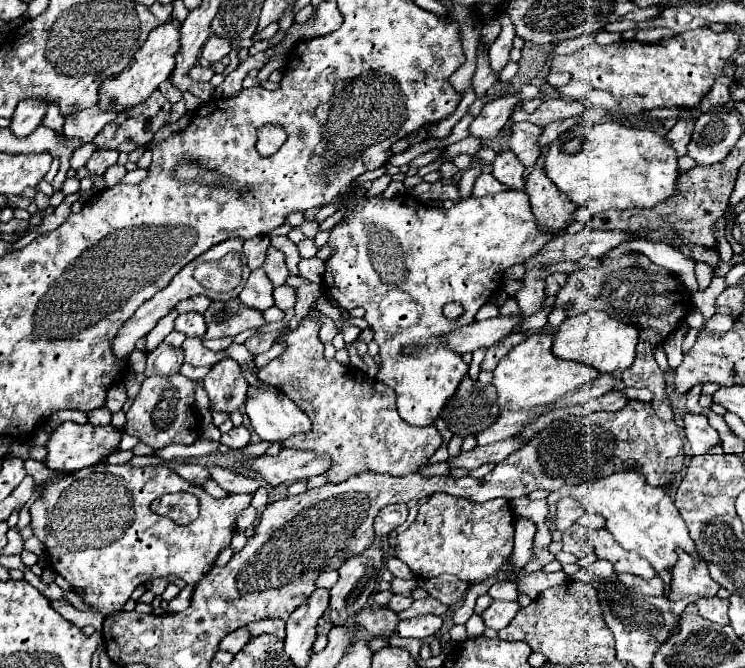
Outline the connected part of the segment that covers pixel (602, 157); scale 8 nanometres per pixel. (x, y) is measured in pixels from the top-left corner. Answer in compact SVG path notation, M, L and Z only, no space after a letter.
M594 123L592 127L574 125L572 129L564 131L554 143L550 143L544 169L554 185L564 191L572 203L586 207L594 215L606 213L608 209L652 209L678 193L680 177L678 157L672 153L672 145L668 145L666 137L654 131L630 129L620 123Z

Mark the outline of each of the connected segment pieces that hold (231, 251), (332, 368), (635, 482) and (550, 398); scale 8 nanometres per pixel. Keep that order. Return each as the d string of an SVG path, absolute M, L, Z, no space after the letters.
M240 239L222 241L220 245L214 245L212 249L208 249L208 253L202 253L200 257L196 257L196 261L190 261L184 269L180 269L160 293L156 293L148 303L140 305L136 313L120 327L120 333L116 333L116 337L112 339L112 353L116 353L120 359L126 359L136 349L136 341L144 337L156 325L156 321L162 319L182 299L194 295L206 295L210 299L228 301L230 297L239 295L251 273L242 255L242 243L244 241Z
M306 315L296 329L284 329L278 335L276 341L284 345L284 353L258 371L262 381L284 391L284 395L288 395L312 421L312 431L308 435L290 437L282 445L330 457L332 465L324 477L334 485L364 471L392 477L418 473L420 465L442 445L444 439L440 431L434 425L408 425L398 415L394 391L388 385L370 379L352 365L340 365L338 361L328 363L318 333L320 323Z
M620 471L612 473L604 479L584 481L572 489L560 489L546 497L548 503L558 503L562 497L574 497L580 501L586 511L596 511L606 519L606 529L614 535L614 539L628 551L636 551L644 557L658 573L670 571L678 563L678 549L686 551L692 557L698 557L696 543L688 535L688 527L684 525L674 499L670 499L662 487L650 487L644 483L644 477L636 471Z
M532 333L528 335L526 341L522 341L520 345L512 347L508 351L508 355L498 363L498 367L494 369L494 381L492 385L496 387L498 393L498 405L502 411L522 411L522 409L530 409L534 405L550 405L554 401L558 401L560 397L564 397L566 393L572 393L576 389L580 389L580 385L586 385L588 381L594 381L600 373L584 363L578 361L564 361L560 357L556 357L552 353L552 335L546 333Z

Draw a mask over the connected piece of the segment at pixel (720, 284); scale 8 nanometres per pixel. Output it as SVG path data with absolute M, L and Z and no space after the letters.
M712 279L706 291L698 291L692 295L692 303L700 309L705 322L716 313L716 298L727 288L724 279Z

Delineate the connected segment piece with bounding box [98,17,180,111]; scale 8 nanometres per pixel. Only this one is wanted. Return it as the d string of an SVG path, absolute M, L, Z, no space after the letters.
M172 17L168 23L156 27L148 35L146 43L134 55L134 61L128 65L128 69L124 69L124 73L120 73L100 85L100 103L98 103L100 109L104 109L112 97L116 99L116 111L124 111L126 107L146 101L152 95L152 91L156 91L158 85L172 75L172 71L176 67L178 51L180 51L180 21Z

